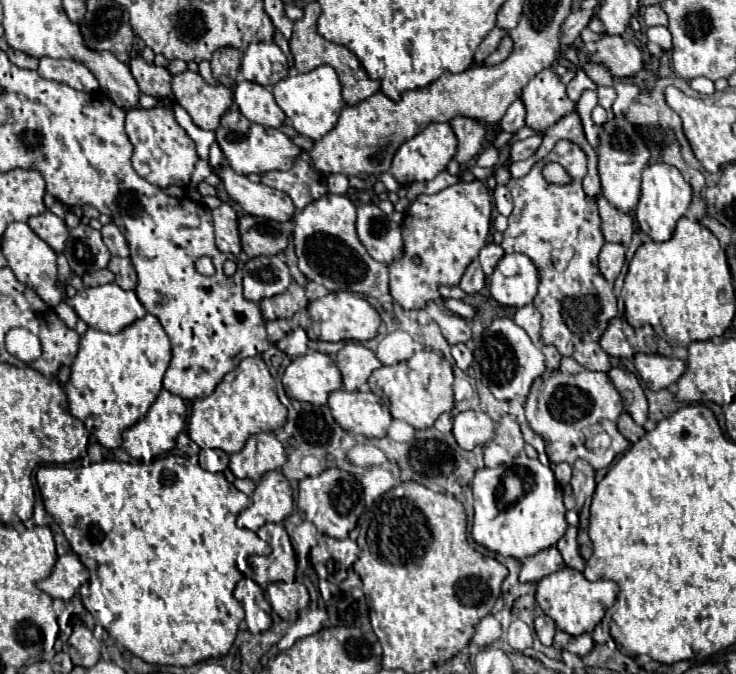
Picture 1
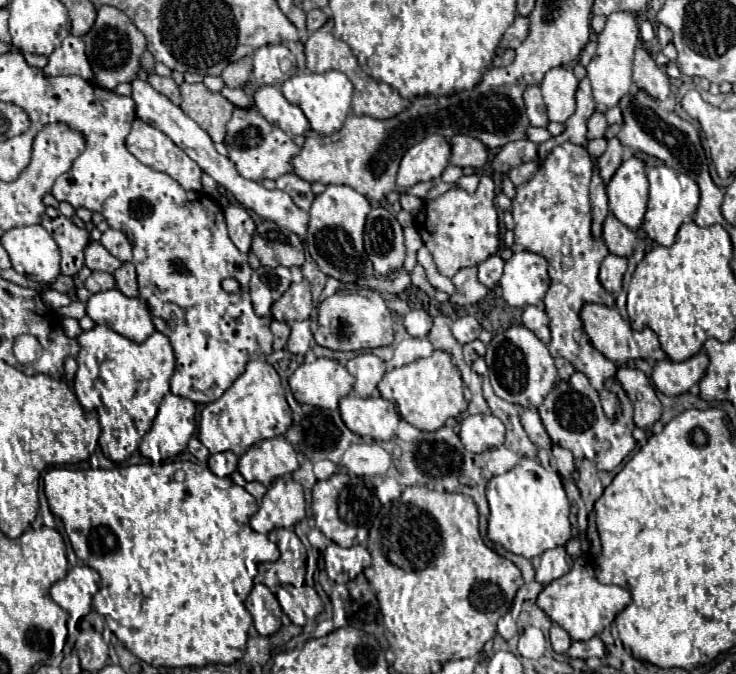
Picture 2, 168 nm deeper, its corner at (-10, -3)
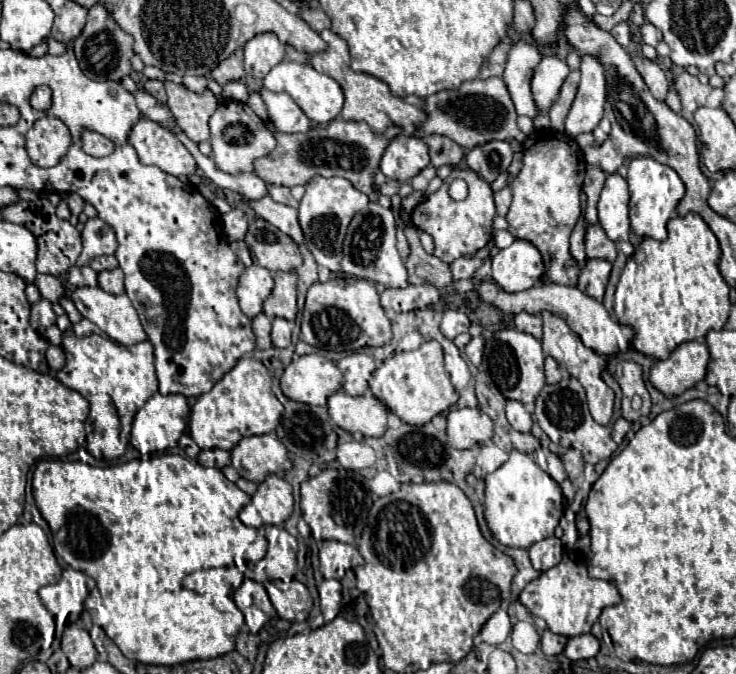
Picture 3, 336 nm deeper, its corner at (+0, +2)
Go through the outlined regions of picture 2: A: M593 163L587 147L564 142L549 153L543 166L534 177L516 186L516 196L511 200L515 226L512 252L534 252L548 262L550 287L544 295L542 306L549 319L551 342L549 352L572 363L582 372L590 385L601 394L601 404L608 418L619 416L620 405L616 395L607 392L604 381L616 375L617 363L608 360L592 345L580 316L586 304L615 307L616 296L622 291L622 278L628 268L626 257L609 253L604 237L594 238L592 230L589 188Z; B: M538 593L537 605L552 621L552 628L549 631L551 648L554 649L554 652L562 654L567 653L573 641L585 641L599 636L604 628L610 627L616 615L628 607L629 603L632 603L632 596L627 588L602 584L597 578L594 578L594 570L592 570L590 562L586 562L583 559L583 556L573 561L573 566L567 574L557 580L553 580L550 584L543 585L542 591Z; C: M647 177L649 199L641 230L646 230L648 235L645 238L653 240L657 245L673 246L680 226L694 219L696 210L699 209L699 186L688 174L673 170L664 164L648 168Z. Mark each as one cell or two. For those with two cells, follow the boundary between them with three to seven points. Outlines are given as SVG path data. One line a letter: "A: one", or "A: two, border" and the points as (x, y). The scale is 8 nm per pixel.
A: two, border (609, 253), (600, 262), (597, 278), (615, 296)
B: two, border (552, 623), (557, 623), (573, 640)
C: one

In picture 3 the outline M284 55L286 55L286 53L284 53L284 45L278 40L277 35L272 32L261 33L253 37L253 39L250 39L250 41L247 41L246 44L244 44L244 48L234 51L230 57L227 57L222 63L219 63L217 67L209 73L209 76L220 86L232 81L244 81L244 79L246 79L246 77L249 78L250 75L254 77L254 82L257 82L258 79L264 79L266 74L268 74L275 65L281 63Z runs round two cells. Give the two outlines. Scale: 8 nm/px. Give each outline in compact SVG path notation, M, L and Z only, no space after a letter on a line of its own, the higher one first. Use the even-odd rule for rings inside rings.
M272 32L256 35L244 44L243 67L246 77L254 77L254 82L264 79L270 70L284 59L284 45Z
M243 48L234 51L230 57L227 57L209 73L211 79L214 79L220 86L226 85L232 81L244 81L246 79L243 67Z

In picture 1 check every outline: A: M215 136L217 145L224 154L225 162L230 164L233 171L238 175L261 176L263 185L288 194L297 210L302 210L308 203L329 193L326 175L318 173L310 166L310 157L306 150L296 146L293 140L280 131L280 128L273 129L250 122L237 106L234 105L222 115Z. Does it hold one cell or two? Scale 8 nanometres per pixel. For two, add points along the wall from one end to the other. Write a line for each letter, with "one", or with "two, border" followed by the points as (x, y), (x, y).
A: two, border (303, 150), (288, 169), (269, 170), (260, 175)

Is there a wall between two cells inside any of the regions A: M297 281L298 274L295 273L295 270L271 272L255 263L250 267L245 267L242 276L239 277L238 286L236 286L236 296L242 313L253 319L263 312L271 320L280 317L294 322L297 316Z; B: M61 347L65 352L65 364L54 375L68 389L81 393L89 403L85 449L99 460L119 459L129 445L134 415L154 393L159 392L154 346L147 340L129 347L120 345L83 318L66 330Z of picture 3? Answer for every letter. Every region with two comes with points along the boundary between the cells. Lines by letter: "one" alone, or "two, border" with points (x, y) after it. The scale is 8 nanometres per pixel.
A: two, border (271, 272), (271, 279), (274, 284), (269, 295), (262, 303), (263, 311)
B: one

